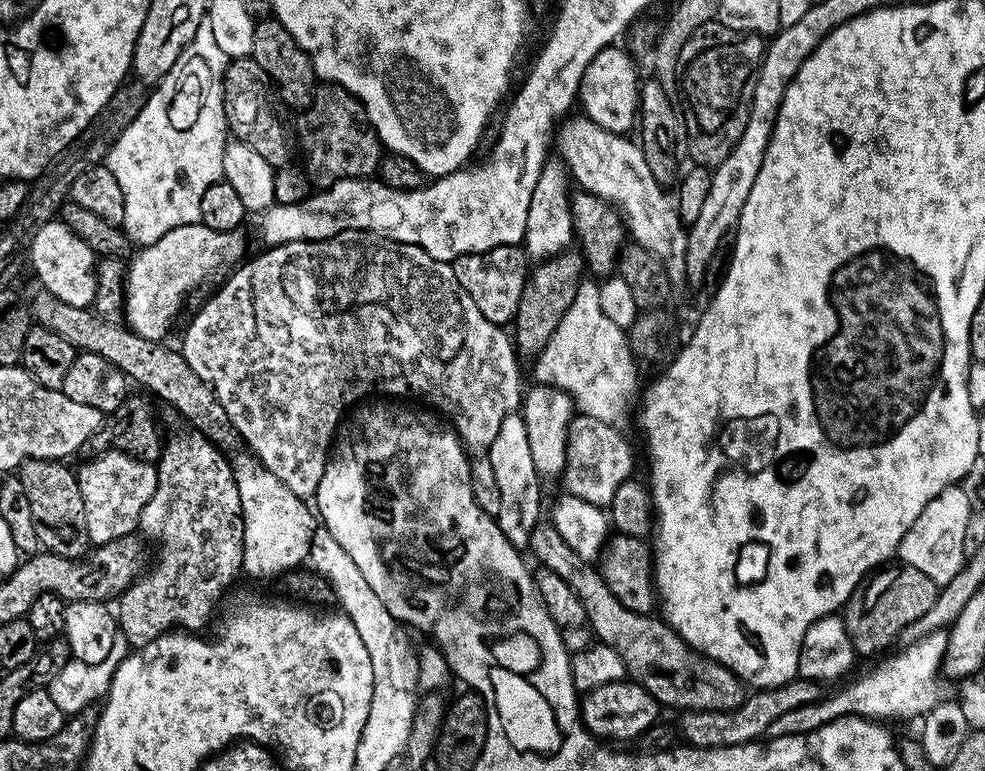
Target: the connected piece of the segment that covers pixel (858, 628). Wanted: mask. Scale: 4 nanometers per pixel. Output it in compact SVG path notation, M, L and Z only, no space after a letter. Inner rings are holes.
M922 570L894 572L890 574L890 580L892 582L888 594L876 596L876 606L872 608L872 612L870 612L870 598L862 600L858 596L850 597L842 609L844 629L850 638L852 649L861 657L872 656L875 652L884 652L892 643L895 645L900 639L902 630L906 630L910 622L922 618L922 614L926 614L926 610L930 610L930 606L934 606L936 601L938 586L930 582L930 578L922 574ZM862 606L868 608L864 610Z

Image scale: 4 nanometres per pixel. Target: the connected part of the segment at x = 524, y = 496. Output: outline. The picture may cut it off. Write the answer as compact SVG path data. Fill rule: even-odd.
M519 411L504 416L498 426L498 434L494 442L486 450L490 466L494 466L494 478L498 482L498 490L502 494L502 510L495 516L502 534L516 549L528 548L530 534L537 524L541 523L540 516L540 471L534 466L534 454L530 454L530 440L526 438L526 426L523 415Z

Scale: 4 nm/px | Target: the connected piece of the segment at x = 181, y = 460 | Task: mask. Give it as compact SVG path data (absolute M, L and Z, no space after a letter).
M187 431L167 437L156 464L156 489L140 515L139 531L160 549L155 550L147 571L121 593L114 608L119 635L125 636L129 645L136 650L147 649L144 648L147 644L148 647L155 645L158 637L166 632L204 630L200 628L207 626L208 619L215 612L217 615L225 599L224 591L235 582L236 575L241 575L244 567L244 520L240 491L229 457L224 457L227 455L201 432Z

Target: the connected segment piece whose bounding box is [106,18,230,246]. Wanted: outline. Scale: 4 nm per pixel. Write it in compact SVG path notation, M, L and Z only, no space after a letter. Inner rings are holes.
M207 18L198 26L198 34L182 50L178 62L151 89L142 110L126 130L114 142L106 161L110 174L118 178L122 186L122 198L126 198L126 214L122 229L136 246L158 242L162 234L178 226L200 223L202 194L221 180L224 174L222 158L224 148L230 142L228 119L224 113L224 75L230 66L229 58L222 54Z

